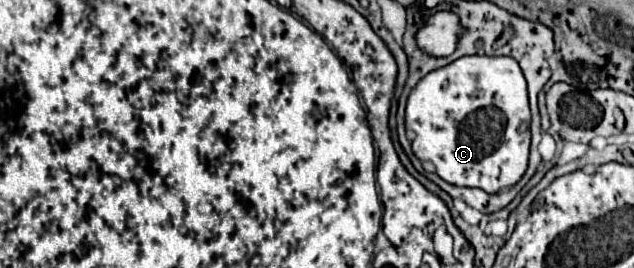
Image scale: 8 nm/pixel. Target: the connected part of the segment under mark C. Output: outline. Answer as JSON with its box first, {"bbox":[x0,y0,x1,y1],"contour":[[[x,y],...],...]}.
{"bbox":[405,56,531,194],"contour":[[[463,56],[441,70],[429,72],[409,94],[405,124],[407,130],[415,134],[415,156],[433,162],[437,174],[449,184],[481,188],[487,194],[497,194],[503,188],[515,186],[527,170],[531,142],[527,82],[519,64],[509,56]]]}

